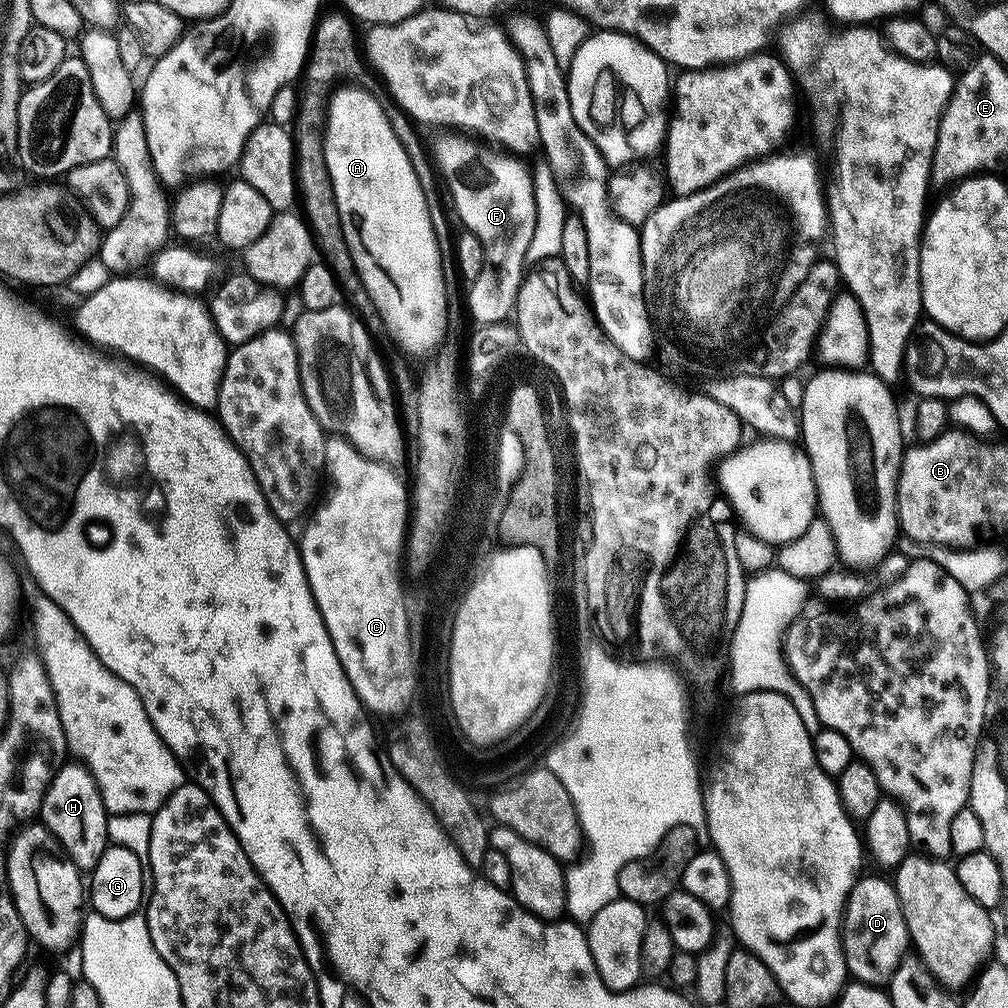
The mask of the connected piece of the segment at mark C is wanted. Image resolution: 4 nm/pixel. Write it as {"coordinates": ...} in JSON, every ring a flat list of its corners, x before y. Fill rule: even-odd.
{"coordinates":[[351,446,345,449,344,460,327,461,332,493,320,509,317,507,311,513,312,521,305,526,304,537,299,537,298,547,312,597,334,642,336,657,361,704,369,713,378,714,400,708,412,693,412,659,408,657,408,632,404,632,404,600,400,600,400,584,396,584,402,576,410,492,407,487,404,489,395,467,370,460]]}

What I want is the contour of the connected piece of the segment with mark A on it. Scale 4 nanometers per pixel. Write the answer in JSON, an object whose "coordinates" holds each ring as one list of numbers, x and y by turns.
{"coordinates":[[340,88,337,92,335,89,329,95,322,135,326,170,334,186,344,237,373,309,378,316,380,312,389,334,402,347,435,349,450,328,446,286,442,278,439,243,434,226,430,226,430,210,426,210,426,194,422,194,422,186,418,186,418,176,414,174,406,145,399,141,386,108,384,112,383,106,364,88]]}

